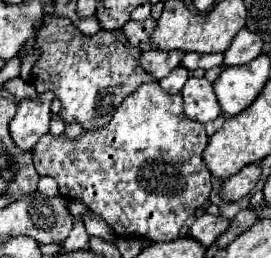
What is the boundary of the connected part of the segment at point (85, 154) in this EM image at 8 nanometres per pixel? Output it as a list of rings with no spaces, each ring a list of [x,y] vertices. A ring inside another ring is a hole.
[[[156,81],[144,83],[136,93],[124,99],[116,109],[110,125],[98,131],[84,131],[78,139],[70,141],[66,135],[44,135],[34,147],[34,167],[38,175],[54,177],[58,193],[68,199],[80,199],[98,217],[102,217],[118,235],[138,235],[156,241],[174,241],[182,223],[194,215],[212,191],[212,175],[202,161],[208,135],[204,123],[184,115],[182,95],[166,93]]]

